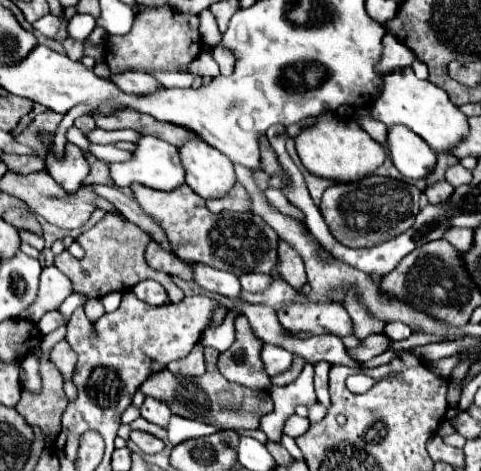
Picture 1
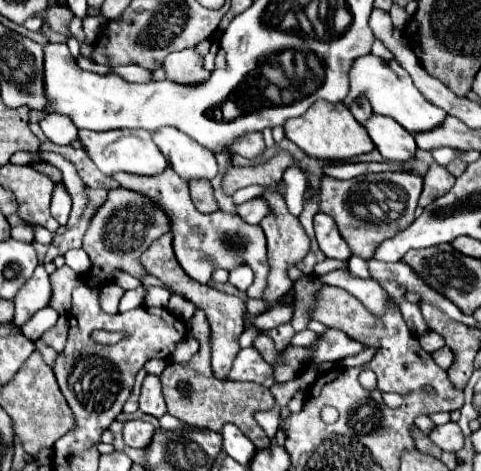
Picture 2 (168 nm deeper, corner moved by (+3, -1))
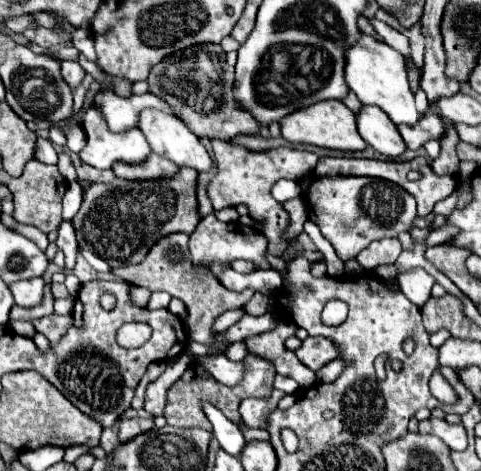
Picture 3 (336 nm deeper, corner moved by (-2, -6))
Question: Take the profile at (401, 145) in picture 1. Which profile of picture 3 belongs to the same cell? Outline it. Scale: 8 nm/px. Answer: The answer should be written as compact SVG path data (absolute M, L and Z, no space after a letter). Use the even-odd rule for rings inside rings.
M362 106L360 112L356 114L356 124L360 136L374 150L386 156L400 156L406 150L406 144L398 134L396 124L380 108Z

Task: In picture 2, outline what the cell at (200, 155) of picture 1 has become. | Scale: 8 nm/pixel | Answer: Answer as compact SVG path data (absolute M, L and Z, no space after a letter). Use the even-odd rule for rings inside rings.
M163 127L155 131L153 141L163 151L173 171L181 175L181 179L185 179L187 183L193 179L211 181L219 173L213 151L197 145L195 139L189 139L189 135L173 127Z

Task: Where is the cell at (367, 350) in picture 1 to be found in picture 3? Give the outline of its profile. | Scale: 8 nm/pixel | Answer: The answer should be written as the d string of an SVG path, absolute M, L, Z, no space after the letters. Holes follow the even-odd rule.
M320 336L318 338L306 338L302 342L302 346L298 350L294 350L294 354L304 366L308 366L314 372L320 370L324 364L328 364L330 360L338 358L336 346L330 340L320 338Z

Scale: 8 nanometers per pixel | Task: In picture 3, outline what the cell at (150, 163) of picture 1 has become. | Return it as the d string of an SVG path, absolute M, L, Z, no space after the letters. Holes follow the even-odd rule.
M94 108L84 110L80 126L86 134L86 146L82 148L80 158L94 168L112 168L116 160L140 164L152 152L138 128L132 128L124 134L110 132L106 128L106 122L102 120L102 114L94 112Z

